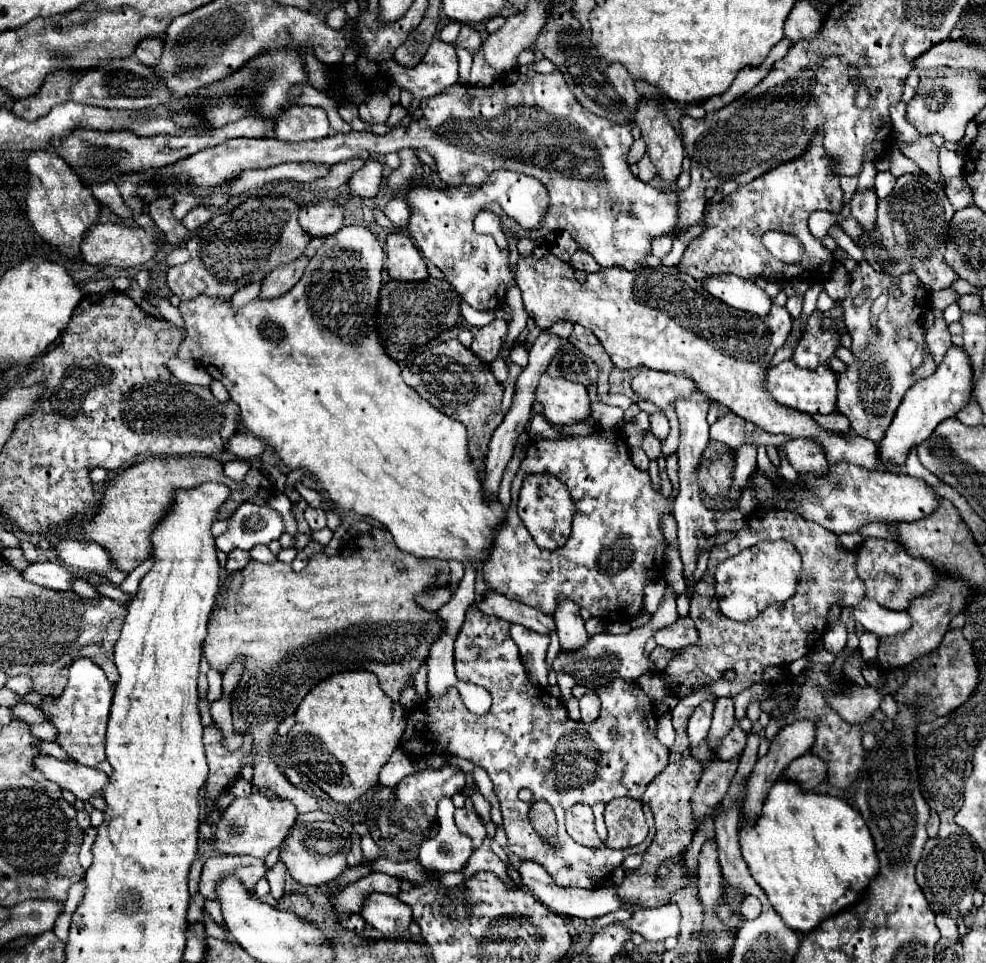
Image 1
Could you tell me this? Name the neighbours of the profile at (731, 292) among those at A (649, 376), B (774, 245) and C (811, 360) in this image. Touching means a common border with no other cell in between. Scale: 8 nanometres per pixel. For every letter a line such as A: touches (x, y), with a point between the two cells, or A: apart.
A: apart
B: apart
C: apart

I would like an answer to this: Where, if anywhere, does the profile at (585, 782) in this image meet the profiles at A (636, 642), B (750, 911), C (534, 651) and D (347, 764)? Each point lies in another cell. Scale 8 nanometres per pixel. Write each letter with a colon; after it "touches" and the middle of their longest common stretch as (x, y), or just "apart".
A: touches (613, 680)
B: apart
C: touches (522, 660)
D: touches (404, 729)

